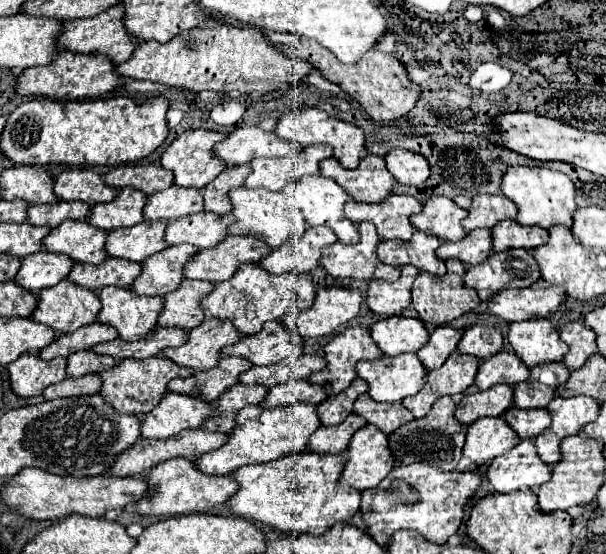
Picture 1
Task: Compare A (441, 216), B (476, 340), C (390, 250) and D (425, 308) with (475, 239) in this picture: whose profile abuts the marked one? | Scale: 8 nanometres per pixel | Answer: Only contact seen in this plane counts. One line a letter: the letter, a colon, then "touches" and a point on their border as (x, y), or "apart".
A: touches (457, 240)
B: apart
C: touches (437, 254)
D: touches (458, 260)

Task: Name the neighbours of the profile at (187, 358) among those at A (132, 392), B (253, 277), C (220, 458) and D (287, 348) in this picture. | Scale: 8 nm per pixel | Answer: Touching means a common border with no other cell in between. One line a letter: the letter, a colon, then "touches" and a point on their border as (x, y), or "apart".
A: touches (178, 363)
B: touches (229, 319)
C: apart
D: touches (230, 345)

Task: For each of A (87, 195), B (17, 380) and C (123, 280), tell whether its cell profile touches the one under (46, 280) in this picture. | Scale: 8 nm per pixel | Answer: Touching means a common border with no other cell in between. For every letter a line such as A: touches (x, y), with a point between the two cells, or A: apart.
A: apart
B: apart
C: touches (70, 270)

